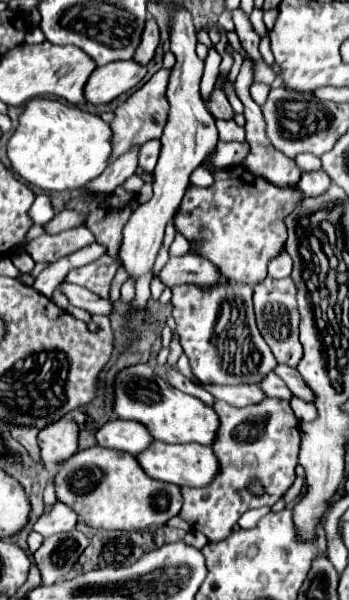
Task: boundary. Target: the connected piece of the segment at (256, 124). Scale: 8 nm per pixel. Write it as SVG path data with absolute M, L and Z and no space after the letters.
M243 61L241 65L241 73L237 77L237 85L235 85L235 91L237 91L237 97L241 99L241 103L245 105L245 119L247 119L247 125L245 125L245 131L247 131L247 141L249 141L249 155L245 157L245 161L241 163L247 171L251 171L253 175L257 177L263 177L265 181L277 185L277 187L295 187L299 177L301 177L301 171L297 167L295 161L291 161L289 157L283 157L283 153L279 153L277 149L273 149L271 145L267 145L267 137L263 137L263 115L261 115L261 109L259 105L251 99L249 95L249 87L253 83L253 71L251 71L251 61Z

